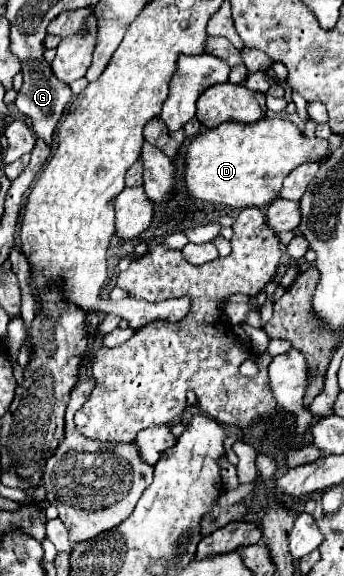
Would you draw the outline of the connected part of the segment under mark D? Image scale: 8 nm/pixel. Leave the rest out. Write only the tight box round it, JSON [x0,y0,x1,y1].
[184,117,328,209]

